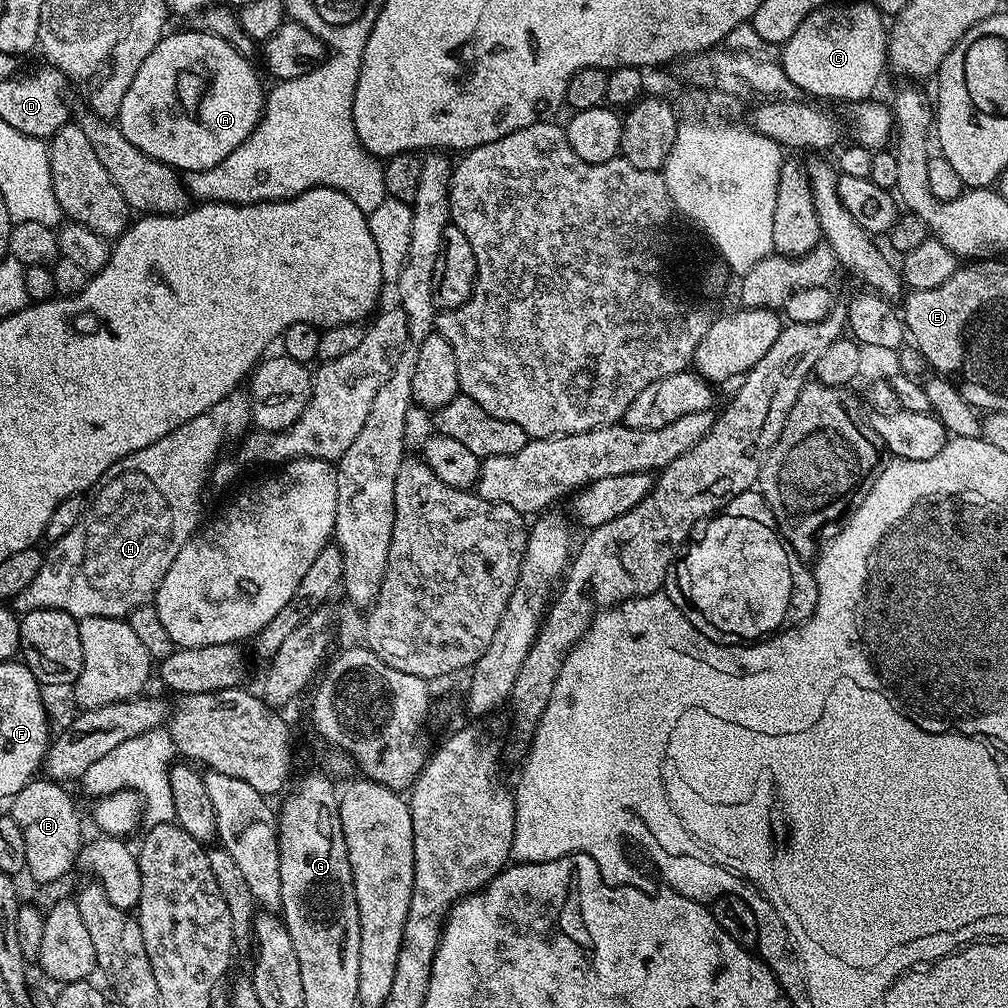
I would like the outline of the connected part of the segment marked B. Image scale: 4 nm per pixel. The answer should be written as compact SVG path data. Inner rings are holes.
M34 778L16 796L11 797L10 815L22 829L26 846L26 872L40 884L52 884L60 880L80 858L80 812L63 783L47 778Z

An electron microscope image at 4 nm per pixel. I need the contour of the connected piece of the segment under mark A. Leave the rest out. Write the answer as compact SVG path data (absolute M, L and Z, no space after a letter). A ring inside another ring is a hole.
M187 31L176 32L173 36L172 33L165 35L164 39L158 42L158 46L154 46L154 54L150 54L150 58L146 58L146 62L142 62L138 74L134 74L134 82L130 82L130 90L126 90L126 98L122 98L118 117L118 127L122 130L122 134L126 134L126 138L130 142L134 142L134 146L138 146L138 150L142 150L147 156L158 162L169 164L171 168L184 174L210 170L210 166L218 166L218 162L222 162L222 158L226 158L226 154L238 150L238 146L242 146L242 142L246 142L248 135L258 126L260 116L264 112L266 99L265 89L260 89L260 80L256 77L255 70L252 69L253 61L249 57L238 54L238 50L234 50L234 46L230 46L230 42L218 38L213 32Z

